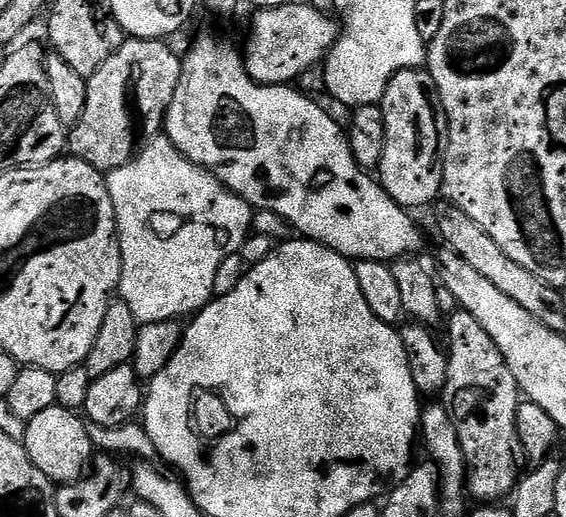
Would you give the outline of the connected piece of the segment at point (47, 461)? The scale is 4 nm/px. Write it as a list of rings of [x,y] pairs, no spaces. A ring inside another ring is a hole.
[[[56,405],[47,408],[47,412],[39,412],[39,416],[32,418],[24,427],[25,450],[31,456],[35,468],[39,468],[39,472],[43,472],[43,476],[55,484],[77,481],[77,477],[84,474],[89,465],[95,447],[91,444],[91,436],[87,436],[85,424],[86,419],[80,413]]]

